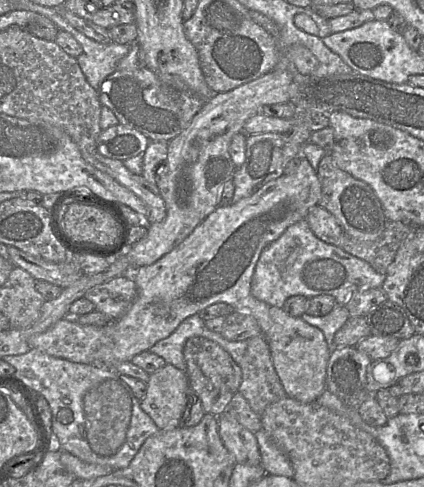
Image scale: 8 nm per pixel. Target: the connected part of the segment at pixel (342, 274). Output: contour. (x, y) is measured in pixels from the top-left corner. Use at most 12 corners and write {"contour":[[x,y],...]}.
{"contour":[[304,219],[262,250],[251,293],[288,298],[381,288],[385,275]]}

